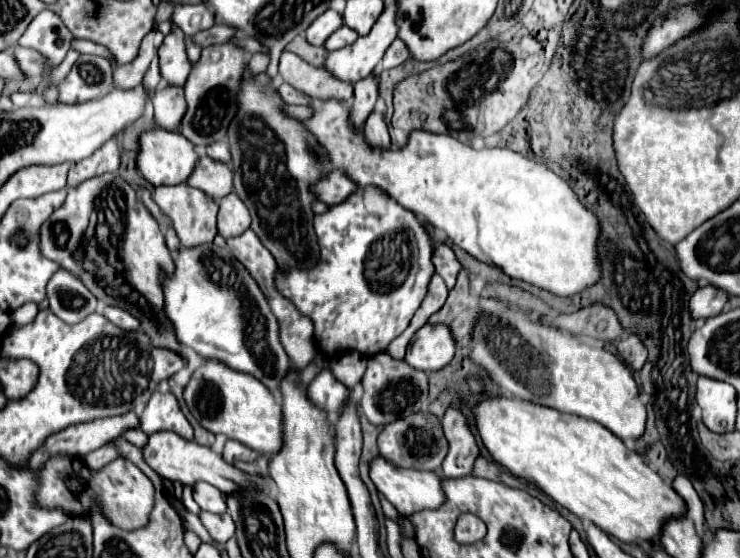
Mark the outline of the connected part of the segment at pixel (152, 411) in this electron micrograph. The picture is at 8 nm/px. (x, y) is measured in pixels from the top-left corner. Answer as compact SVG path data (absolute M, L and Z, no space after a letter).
M155 391L141 415L141 431L151 435L157 431L175 431L183 439L193 437L193 427L179 409L179 403L173 393Z

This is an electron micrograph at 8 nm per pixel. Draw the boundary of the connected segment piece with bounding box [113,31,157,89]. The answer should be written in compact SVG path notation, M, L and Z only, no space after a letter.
M153 31L147 33L143 37L143 43L141 43L141 49L139 49L139 55L133 63L129 65L117 65L113 69L113 79L115 79L115 87L121 87L121 89L129 89L129 87L135 87L143 81L143 75L153 59L153 55L157 53L157 49L153 47Z

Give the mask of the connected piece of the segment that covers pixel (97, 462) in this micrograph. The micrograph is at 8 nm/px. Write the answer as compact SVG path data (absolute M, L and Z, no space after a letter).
M107 443L105 447L101 447L101 449L85 455L83 461L85 461L89 467L93 467L93 469L101 469L101 467L105 467L107 463L115 461L117 457L119 457L119 449L117 449L113 443Z

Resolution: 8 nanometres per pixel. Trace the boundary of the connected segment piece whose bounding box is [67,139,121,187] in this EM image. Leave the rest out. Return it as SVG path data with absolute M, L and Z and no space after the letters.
M111 139L109 143L105 143L105 147L97 149L91 157L87 157L71 167L67 187L77 187L79 183L93 179L97 175L103 175L103 173L117 173L119 161L121 161L119 157L121 157L121 151L117 147L117 141Z

